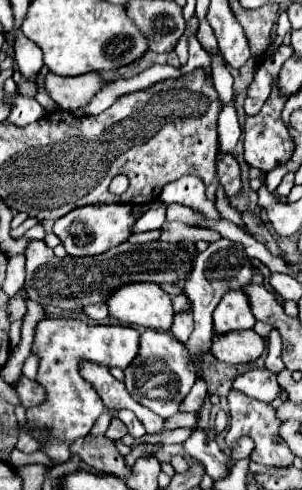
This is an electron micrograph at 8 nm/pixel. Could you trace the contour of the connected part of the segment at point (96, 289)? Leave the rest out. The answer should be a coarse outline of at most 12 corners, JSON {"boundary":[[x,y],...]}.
{"boundary":[[120,243],[94,257],[26,245],[26,293],[78,311],[130,281],[186,281],[170,243]]}

